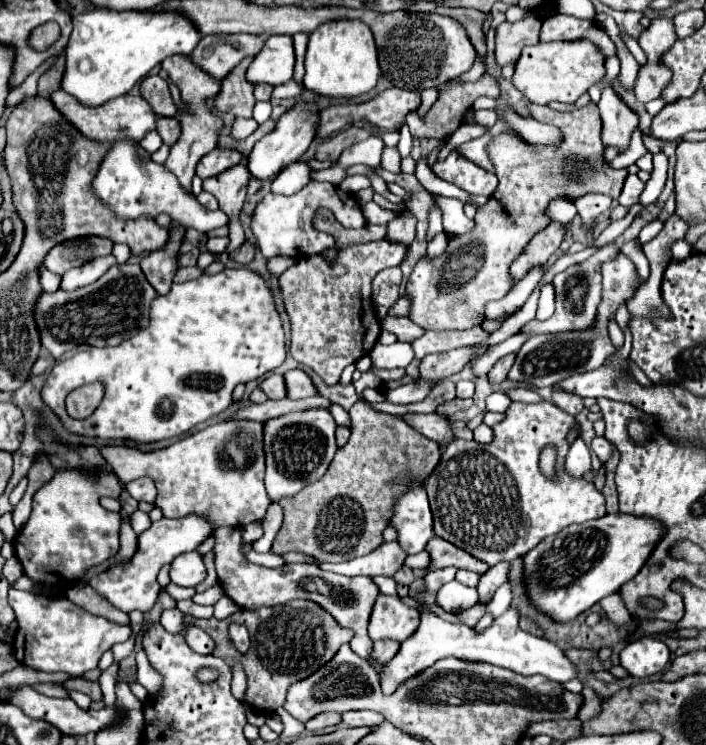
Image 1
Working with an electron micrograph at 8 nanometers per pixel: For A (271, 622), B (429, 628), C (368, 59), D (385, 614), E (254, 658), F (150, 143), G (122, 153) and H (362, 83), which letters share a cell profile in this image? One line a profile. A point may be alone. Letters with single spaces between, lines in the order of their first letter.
A E
B
C H
D
F
G

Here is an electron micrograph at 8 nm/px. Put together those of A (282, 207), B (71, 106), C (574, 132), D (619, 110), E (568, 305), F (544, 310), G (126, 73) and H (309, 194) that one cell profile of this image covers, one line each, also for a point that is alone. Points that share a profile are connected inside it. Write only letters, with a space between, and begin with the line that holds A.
A H
B
C
D
E
F
G

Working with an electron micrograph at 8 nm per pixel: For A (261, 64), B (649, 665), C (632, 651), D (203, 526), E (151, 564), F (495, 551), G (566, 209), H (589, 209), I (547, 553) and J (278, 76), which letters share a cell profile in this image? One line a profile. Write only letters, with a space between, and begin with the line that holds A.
A J
B C
D E
F
G
H
I

